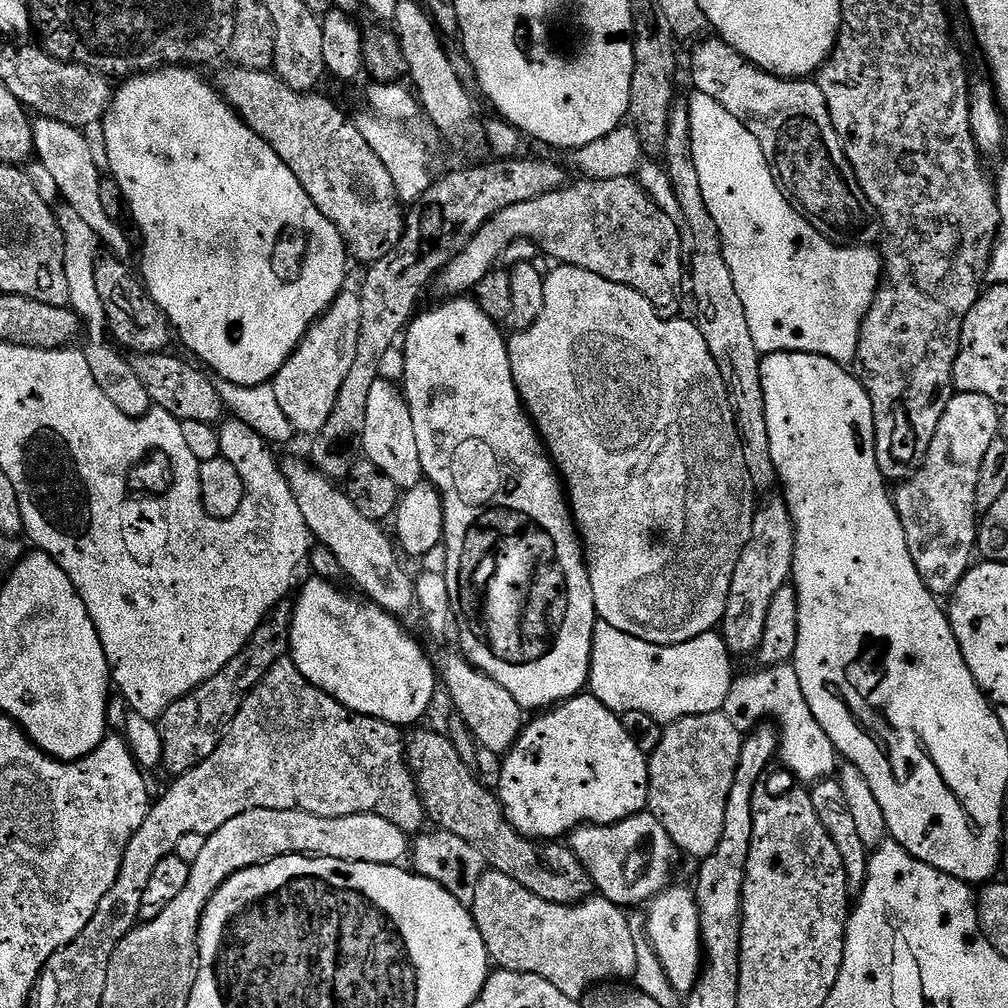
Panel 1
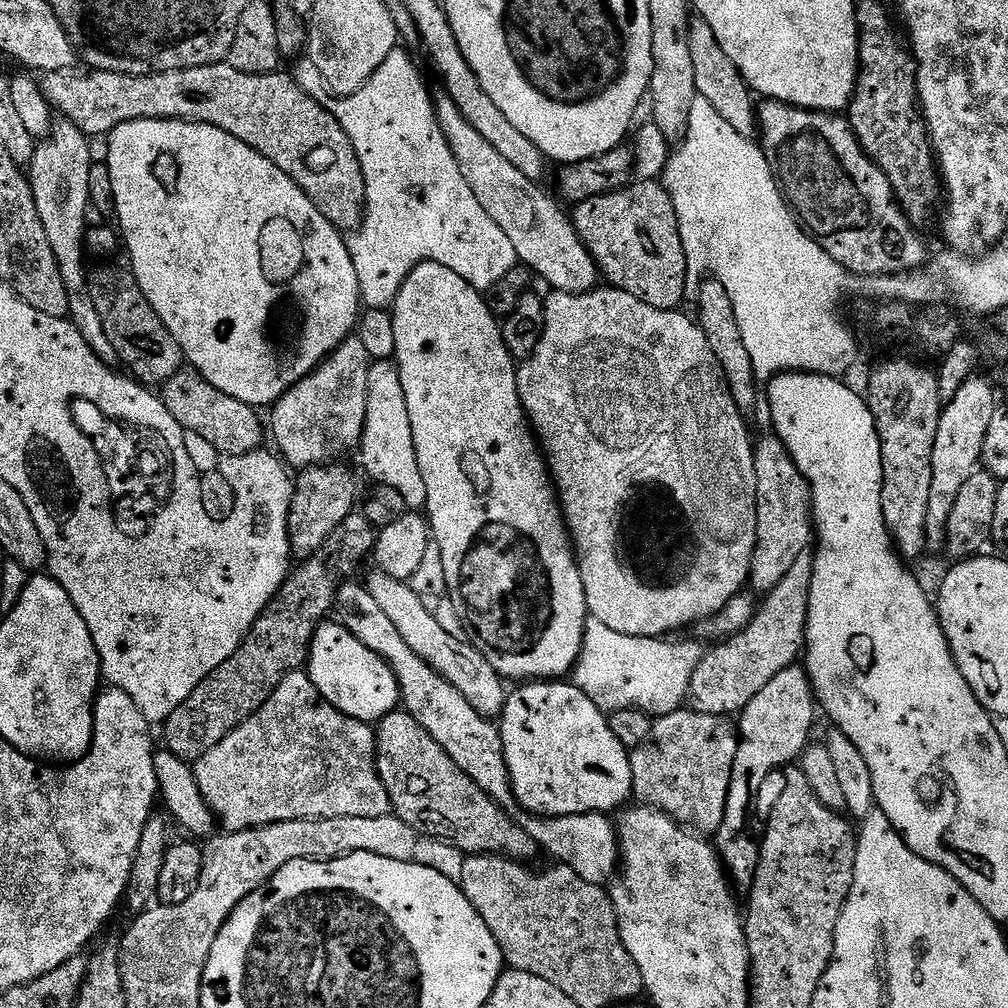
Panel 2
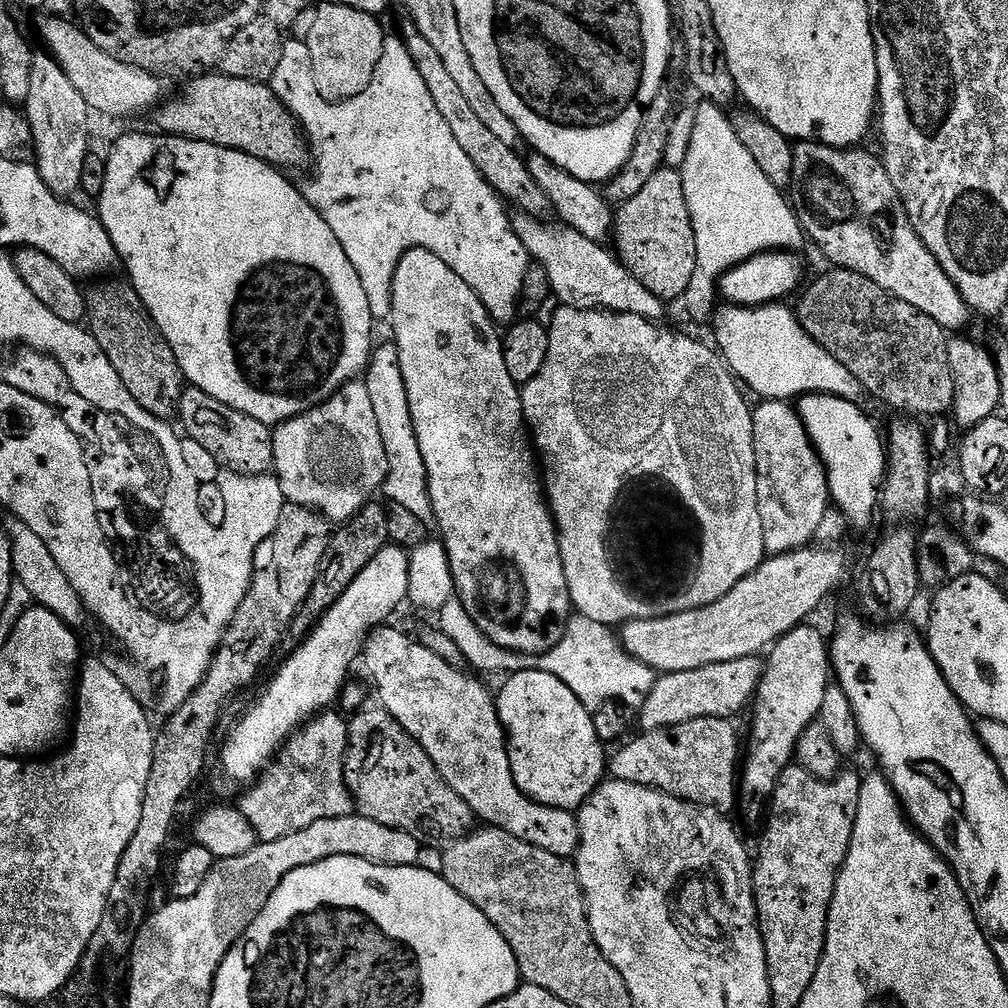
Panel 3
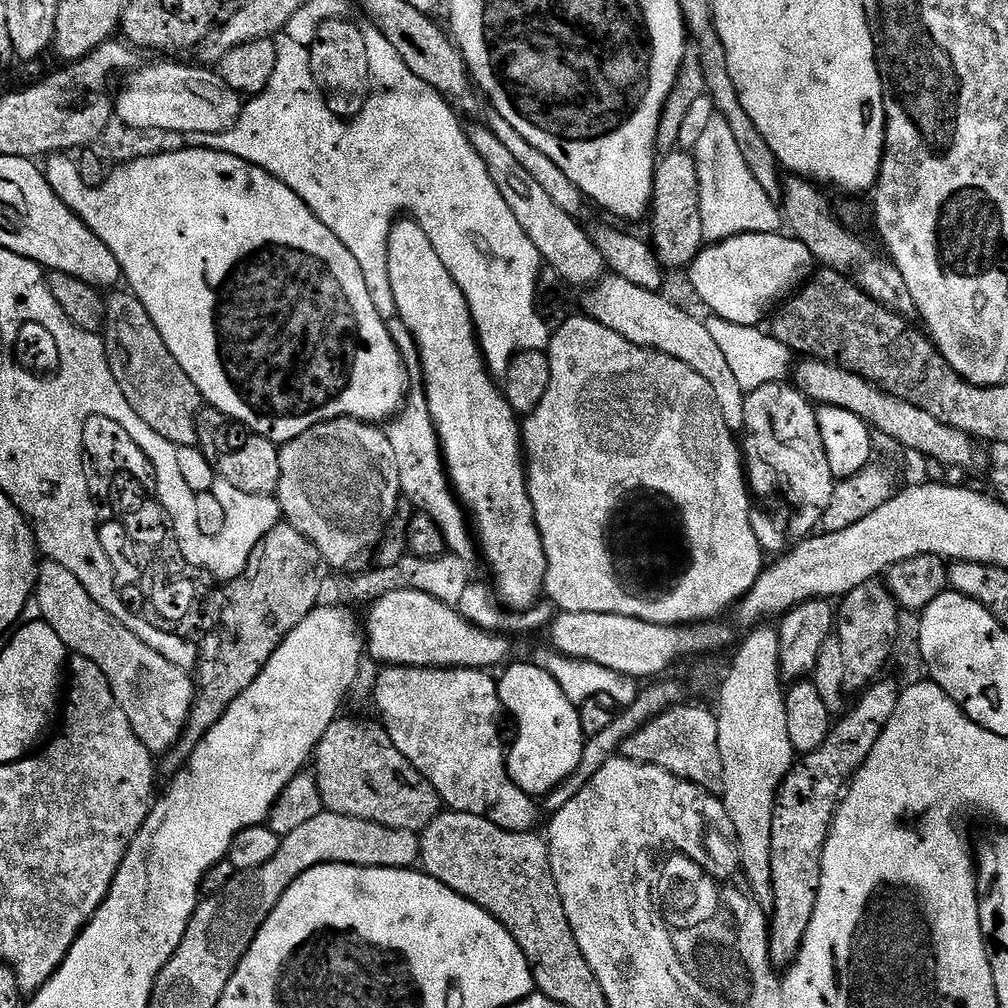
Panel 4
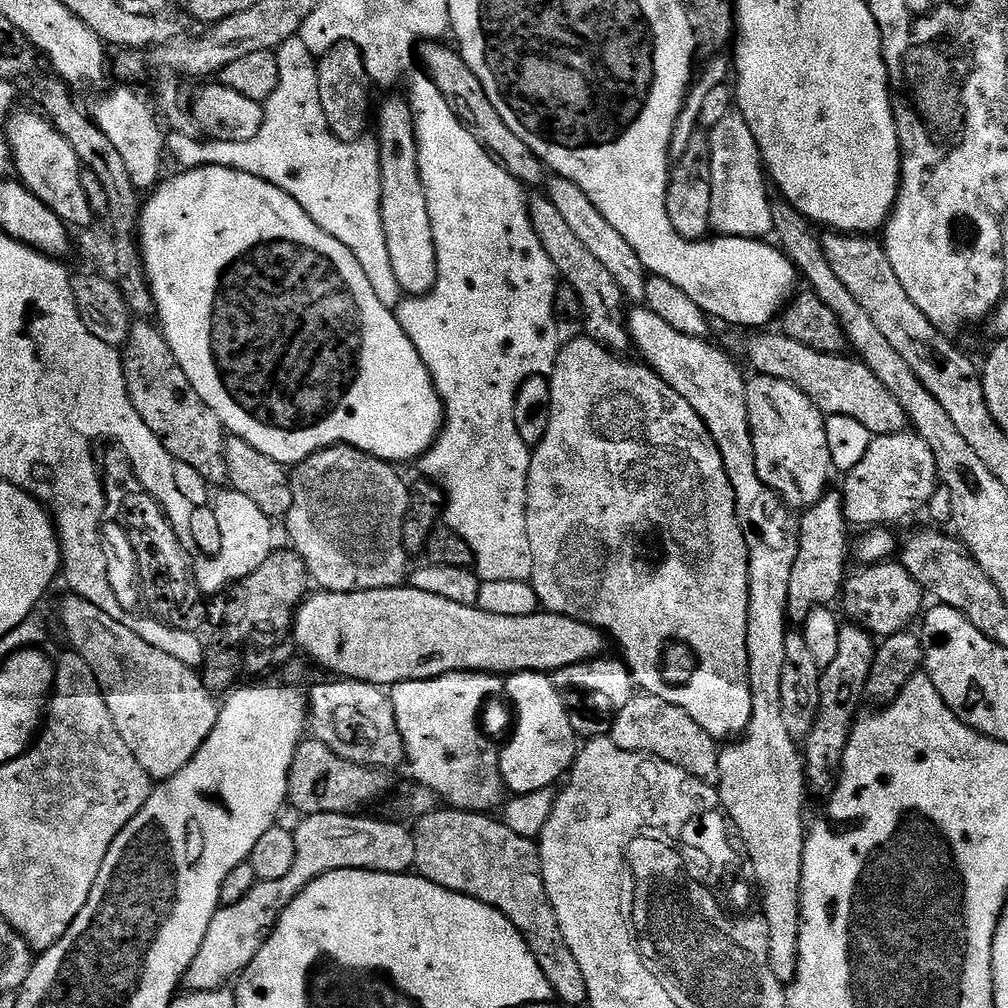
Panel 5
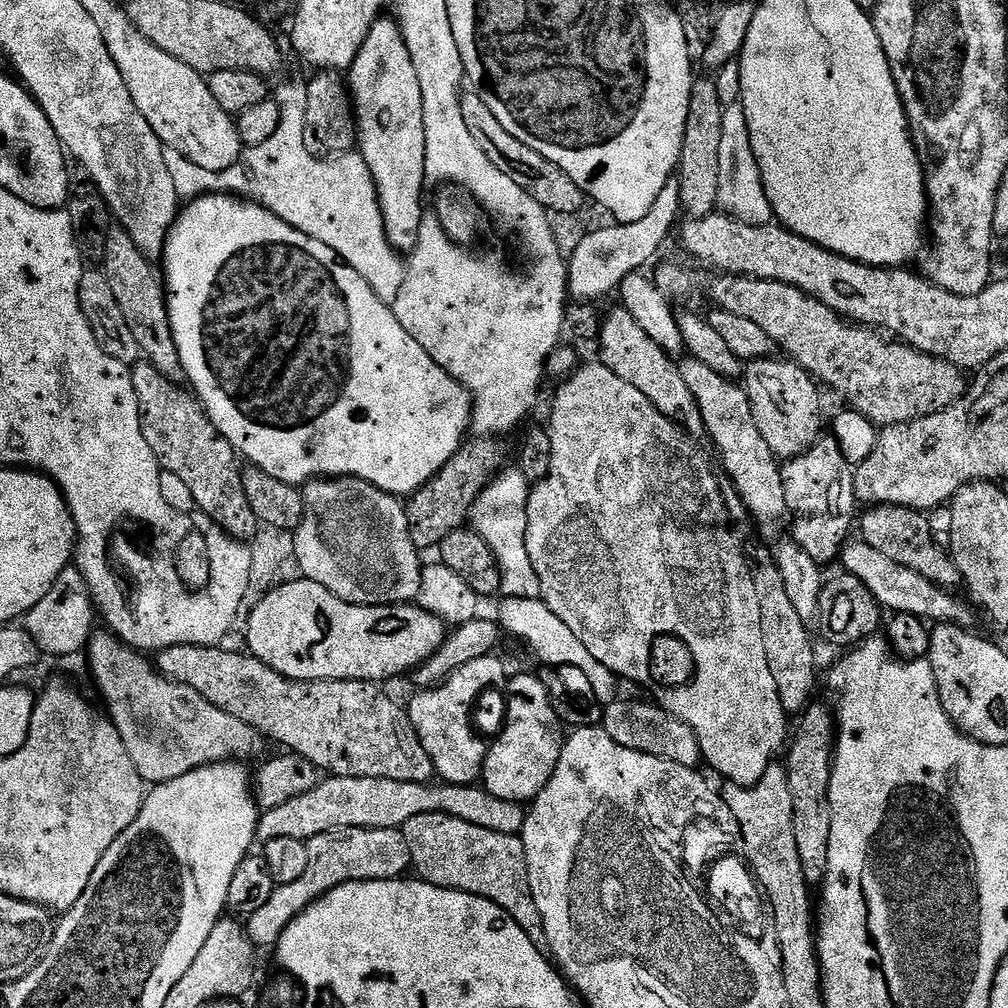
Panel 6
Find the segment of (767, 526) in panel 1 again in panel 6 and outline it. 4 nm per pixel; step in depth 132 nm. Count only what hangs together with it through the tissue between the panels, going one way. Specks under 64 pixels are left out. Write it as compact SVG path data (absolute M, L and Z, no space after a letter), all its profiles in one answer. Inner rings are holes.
M786 358L776 359L751 361L745 367L742 380L746 385L754 422L762 438L766 438L766 446L770 446L770 450L778 458L793 458L810 451L812 445L822 436L820 431L821 389L817 381L813 380L803 368L799 368L797 364Z

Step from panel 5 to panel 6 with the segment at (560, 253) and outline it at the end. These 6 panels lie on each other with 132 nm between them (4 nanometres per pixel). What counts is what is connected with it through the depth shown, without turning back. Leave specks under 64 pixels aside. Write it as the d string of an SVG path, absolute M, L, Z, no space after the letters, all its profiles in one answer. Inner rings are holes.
M616 306L616 309L605 318L604 325L602 324L603 320L599 325L599 328L601 327L599 363L614 370L614 374L618 374L622 382L630 382L630 386L642 390L642 394L646 394L646 398L654 402L659 412L666 414L666 418L679 424L685 432L703 433L704 419L694 394L690 394L690 386L686 386L686 378L680 373L680 364L672 361L675 359L664 352L662 346L658 346L658 342L654 342L654 338L650 338L650 334L642 330L642 326L638 326L634 314L630 314L630 310L623 306Z

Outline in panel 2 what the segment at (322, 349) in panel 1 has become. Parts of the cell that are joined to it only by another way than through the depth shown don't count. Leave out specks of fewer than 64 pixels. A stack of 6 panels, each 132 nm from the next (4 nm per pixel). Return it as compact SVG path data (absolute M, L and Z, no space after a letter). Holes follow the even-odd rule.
M353 334L274 405L270 436L276 439L275 447L289 469L330 464L343 452L359 449L366 422L369 365L366 346Z

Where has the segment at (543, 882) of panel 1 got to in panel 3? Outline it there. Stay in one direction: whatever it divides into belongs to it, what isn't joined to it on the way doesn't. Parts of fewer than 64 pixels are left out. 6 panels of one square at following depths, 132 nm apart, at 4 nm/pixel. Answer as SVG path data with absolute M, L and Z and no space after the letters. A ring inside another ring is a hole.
M365 707L353 715L356 717L348 720L348 753L344 763L344 777L352 792L355 811L374 822L382 822L382 826L414 834L414 838L418 838L424 846L440 846L467 836L474 828L470 806L466 806L466 802L462 802L462 798L450 790L434 762L430 762L430 754L422 750L419 742L406 734L406 730L402 730L399 722L384 707L375 707Z

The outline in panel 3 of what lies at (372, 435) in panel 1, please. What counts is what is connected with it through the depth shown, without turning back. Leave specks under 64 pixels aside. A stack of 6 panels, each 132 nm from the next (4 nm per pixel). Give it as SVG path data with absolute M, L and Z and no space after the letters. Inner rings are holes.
M394 342L380 343L373 349L372 359L366 369L366 383L370 390L370 402L378 418L378 430L382 430L382 442L386 446L388 477L382 489L391 503L412 511L421 522L432 530L436 528L434 506L428 493L426 462L422 462L418 450L417 435L414 434L410 417L409 398L406 397L405 379L402 378L401 360Z

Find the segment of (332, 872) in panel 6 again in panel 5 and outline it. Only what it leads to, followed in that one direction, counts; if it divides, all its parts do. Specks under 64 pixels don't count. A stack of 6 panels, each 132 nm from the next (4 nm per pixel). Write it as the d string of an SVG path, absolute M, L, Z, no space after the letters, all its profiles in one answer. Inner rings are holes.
M319 812L313 816L304 816L301 824L294 828L294 866L278 882L259 881L242 898L242 902L234 902L234 906L221 906L217 908L214 918L210 918L210 930L206 930L206 938L202 938L202 946L198 946L198 954L194 954L194 962L190 962L188 972L183 978L183 983L194 992L213 992L215 988L223 988L229 982L235 981L243 973L244 969L254 962L258 950L268 941L268 935L280 921L280 915L322 874L330 874L334 870L366 870L367 872L399 872L408 874L416 867L416 855L414 854L413 829L403 828L400 824L391 824L388 820L363 820L360 814L345 814L343 812Z

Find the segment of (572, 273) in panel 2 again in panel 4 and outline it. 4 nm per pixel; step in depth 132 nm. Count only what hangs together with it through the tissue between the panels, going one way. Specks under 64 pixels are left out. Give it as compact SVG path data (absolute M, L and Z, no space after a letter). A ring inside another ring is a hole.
M611 274L605 275L599 284L585 292L588 293L584 296L583 311L593 320L602 322L606 330L614 330L614 334L622 334L622 338L643 348L653 348L655 352L678 358L678 362L684 362L690 370L702 374L715 390L716 401L733 433L743 433L745 390L738 386L738 378L734 378L726 357L722 350L718 350L703 319L699 320L686 309L671 304L660 292L642 290L642 286L634 286L634 282L626 282L626 278Z

